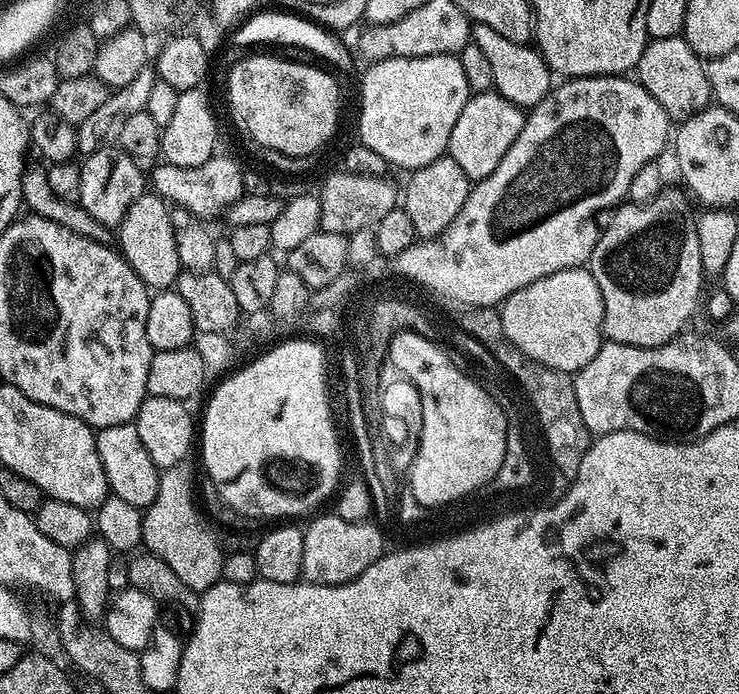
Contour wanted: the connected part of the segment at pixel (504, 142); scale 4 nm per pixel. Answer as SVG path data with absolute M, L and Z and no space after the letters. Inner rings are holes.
M494 90L469 95L466 106L462 106L462 114L458 114L458 122L454 122L454 130L450 130L447 155L462 166L469 181L475 182L494 174L498 162L502 162L502 154L514 146L514 138L518 138L522 130L525 115L525 109L502 98Z

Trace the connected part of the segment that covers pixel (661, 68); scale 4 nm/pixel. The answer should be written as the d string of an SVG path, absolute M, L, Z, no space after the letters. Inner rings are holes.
M683 35L649 39L634 72L639 84L654 98L654 102L658 102L662 110L666 110L669 121L686 121L713 103L710 82L706 78L705 61L685 42Z

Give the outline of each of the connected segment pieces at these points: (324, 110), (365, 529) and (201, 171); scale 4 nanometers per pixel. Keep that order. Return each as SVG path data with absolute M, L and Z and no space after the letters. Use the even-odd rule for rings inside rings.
M248 56L245 60L240 60L228 72L228 108L232 111L232 120L237 129L247 132L256 143L260 143L270 150L280 151L285 155L295 156L297 152L315 151L317 144L324 141L324 137L332 131L332 124L336 114L336 96L342 91L341 85L336 84L336 80L331 76L331 71L315 68L312 64L299 64L296 60L279 60L276 56Z
M329 514L307 525L302 542L303 579L309 584L345 584L358 578L366 566L374 566L386 552L386 539L381 529L373 524L368 520L346 522L346 518Z
M214 154L198 166L174 166L160 162L150 172L150 188L169 205L190 210L190 214L201 218L227 213L232 204L238 202L246 192L244 172L240 169L241 161L236 156L226 157Z

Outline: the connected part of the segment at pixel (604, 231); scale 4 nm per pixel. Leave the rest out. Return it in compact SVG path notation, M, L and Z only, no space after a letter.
M665 187L653 200L645 204L621 203L607 217L608 225L599 229L596 245L586 267L594 282L598 282L598 290L602 294L603 335L608 340L643 348L662 346L689 327L688 319L695 314L696 303L699 300L701 303L700 283L705 283L706 277L702 254L698 250L697 217L694 212L692 216L693 201L677 188Z

